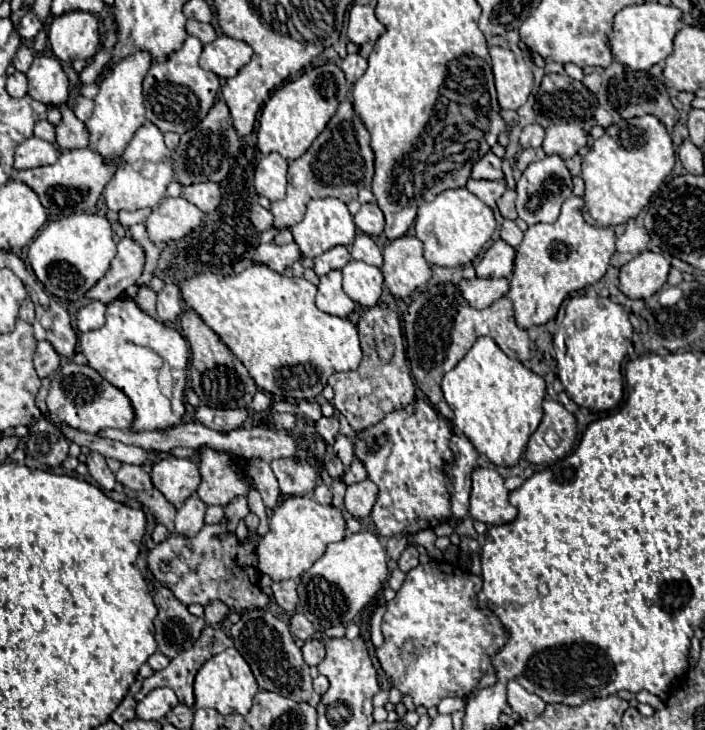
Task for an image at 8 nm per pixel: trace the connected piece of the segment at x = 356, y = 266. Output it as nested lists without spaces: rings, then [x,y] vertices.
[[[350,260],[342,268],[342,288],[360,306],[376,306],[382,294],[382,272],[376,266],[362,264],[360,260]]]

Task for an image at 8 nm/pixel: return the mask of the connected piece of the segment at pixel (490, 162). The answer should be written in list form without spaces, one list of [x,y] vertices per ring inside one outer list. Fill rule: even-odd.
[[[488,152],[472,168],[472,178],[476,178],[476,180],[480,180],[480,178],[484,178],[484,180],[504,180],[502,158],[498,158],[494,152]]]

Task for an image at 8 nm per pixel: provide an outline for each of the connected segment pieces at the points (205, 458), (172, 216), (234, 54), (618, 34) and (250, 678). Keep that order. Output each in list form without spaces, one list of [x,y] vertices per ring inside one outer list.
[[[200,448],[200,476],[202,482],[196,490],[198,498],[204,504],[216,504],[216,506],[226,506],[232,498],[236,496],[248,496],[248,492],[254,488],[254,484],[238,484],[234,476],[238,476],[242,468],[242,460],[238,456],[230,456],[230,452],[214,452],[214,448]]]
[[[182,196],[166,198],[146,218],[148,238],[154,244],[180,240],[190,234],[196,226],[200,226],[202,218],[204,214]]]
[[[220,34],[214,42],[206,44],[200,56],[200,66],[220,78],[232,78],[252,58],[252,48],[230,36]]]
[[[644,2],[640,6],[626,6],[614,18],[614,28],[608,38],[612,56],[630,70],[648,70],[650,66],[666,60],[672,52],[672,40],[678,32],[682,14],[674,6]]]
[[[228,648],[216,656],[212,656],[196,674],[194,682],[194,708],[214,708],[220,714],[246,714],[252,706],[254,694],[258,692],[258,684],[246,660],[240,656],[236,648]]]

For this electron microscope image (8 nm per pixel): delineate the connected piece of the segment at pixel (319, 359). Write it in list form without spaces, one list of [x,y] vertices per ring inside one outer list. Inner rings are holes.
[[[250,266],[238,274],[196,274],[182,280],[178,288],[186,308],[194,310],[220,336],[220,340],[230,348],[230,352],[246,366],[256,386],[274,396],[294,400],[316,398],[326,386],[330,374],[354,370],[362,360],[356,326],[346,318],[320,312],[314,304],[316,288],[306,278],[282,276],[266,266]]]

